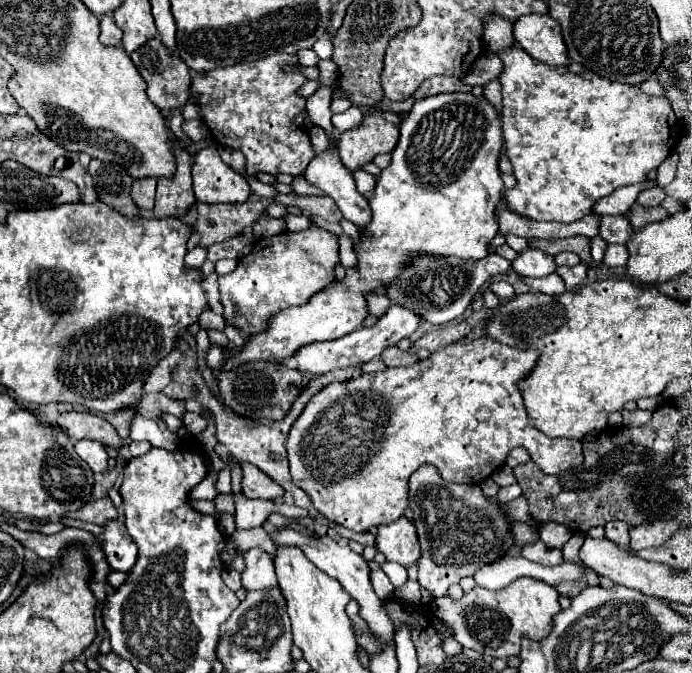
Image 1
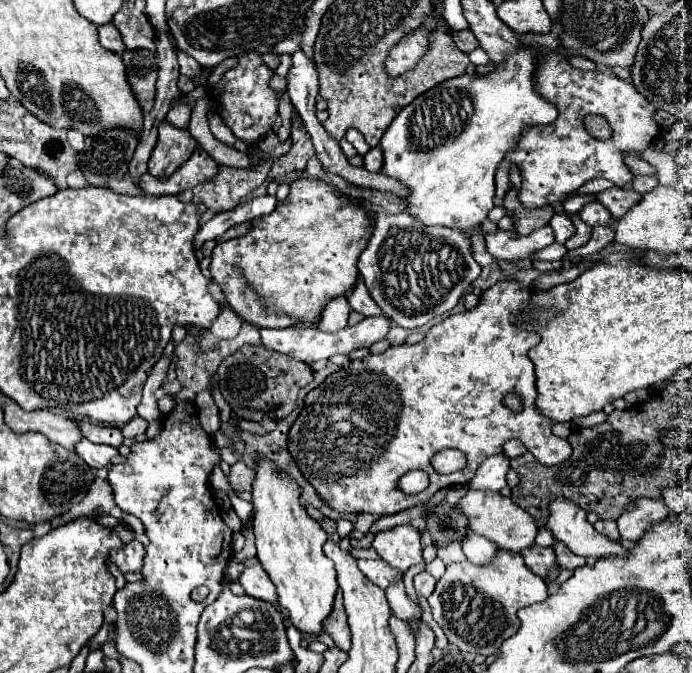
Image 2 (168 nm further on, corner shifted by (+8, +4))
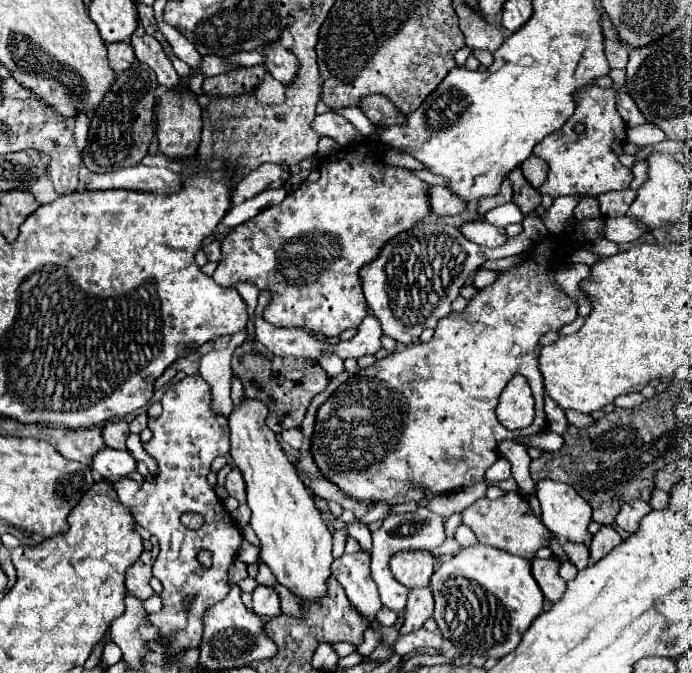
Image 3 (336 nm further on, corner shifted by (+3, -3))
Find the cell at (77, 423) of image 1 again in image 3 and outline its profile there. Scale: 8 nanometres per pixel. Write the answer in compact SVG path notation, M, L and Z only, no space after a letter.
M125 421L109 423L103 427L103 439L105 445L111 449L125 449L125 439L129 435L129 425Z

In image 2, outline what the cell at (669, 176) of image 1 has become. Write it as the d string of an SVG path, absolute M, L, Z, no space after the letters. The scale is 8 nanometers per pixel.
M628 156L628 158L624 158L624 164L628 166L628 170L630 170L632 174L656 174L656 168L650 166L646 160L642 160L642 158L638 158L638 156Z

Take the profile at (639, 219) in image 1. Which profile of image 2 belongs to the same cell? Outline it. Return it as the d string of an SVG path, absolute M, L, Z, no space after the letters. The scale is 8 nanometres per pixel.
M608 188L604 192L598 192L594 194L596 200L600 200L608 212L612 214L612 218L620 218L622 214L626 214L640 198L640 194L632 188Z

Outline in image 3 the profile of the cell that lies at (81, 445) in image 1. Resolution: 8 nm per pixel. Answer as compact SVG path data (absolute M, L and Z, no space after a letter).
M101 449L95 453L91 469L99 471L105 479L121 479L135 471L137 461L129 455L129 451L115 451L115 449Z

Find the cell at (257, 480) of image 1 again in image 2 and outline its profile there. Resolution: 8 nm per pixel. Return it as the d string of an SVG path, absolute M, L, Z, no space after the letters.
M238 460L234 466L230 466L228 480L236 492L250 492L254 482L254 470L246 462Z

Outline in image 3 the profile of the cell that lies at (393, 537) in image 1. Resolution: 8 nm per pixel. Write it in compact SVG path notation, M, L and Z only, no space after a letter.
M405 549L391 557L393 577L405 587L425 587L435 571L435 561L431 551L425 549Z

